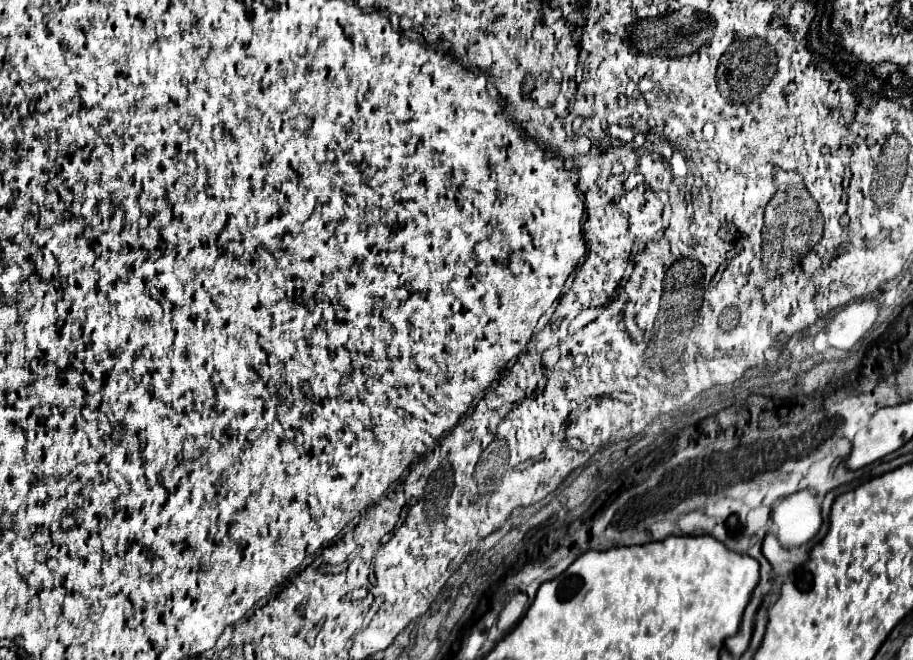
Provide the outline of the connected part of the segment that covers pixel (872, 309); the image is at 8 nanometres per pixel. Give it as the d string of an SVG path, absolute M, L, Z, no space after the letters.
M870 298L840 310L828 324L828 344L840 350L850 350L876 322L878 308L878 300Z

